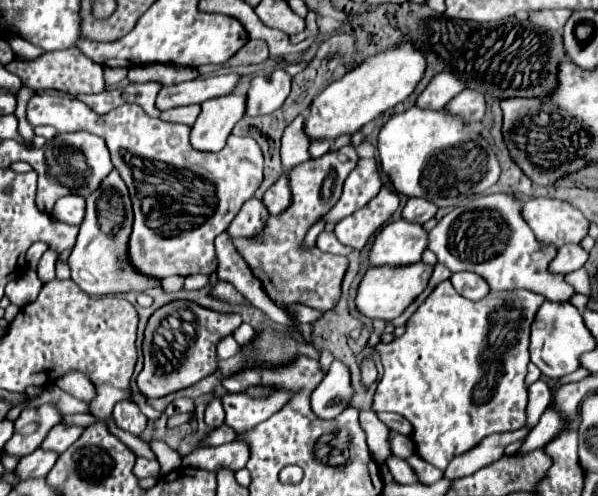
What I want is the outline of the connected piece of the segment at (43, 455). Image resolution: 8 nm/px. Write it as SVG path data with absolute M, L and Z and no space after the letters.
M38 448L36 452L24 456L18 462L18 466L16 466L18 480L30 480L30 478L46 476L52 470L52 466L56 464L56 460L58 460L58 452Z

